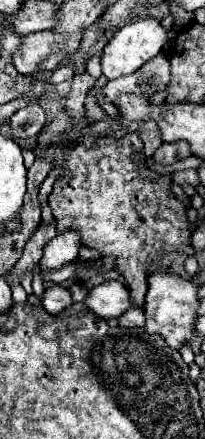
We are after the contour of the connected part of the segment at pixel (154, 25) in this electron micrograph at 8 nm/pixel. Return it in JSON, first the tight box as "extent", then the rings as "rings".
{"extent":[100,16,172,80],"rings":[[[140,16],[140,18],[134,18],[132,22],[120,26],[114,36],[108,40],[108,44],[102,48],[102,58],[100,58],[100,64],[102,64],[102,74],[108,78],[108,80],[114,80],[114,78],[120,78],[124,74],[132,74],[136,72],[146,60],[150,60],[152,56],[160,54],[164,50],[164,46],[168,44],[168,34],[172,30],[166,30],[160,20],[152,18],[152,16]]]}

